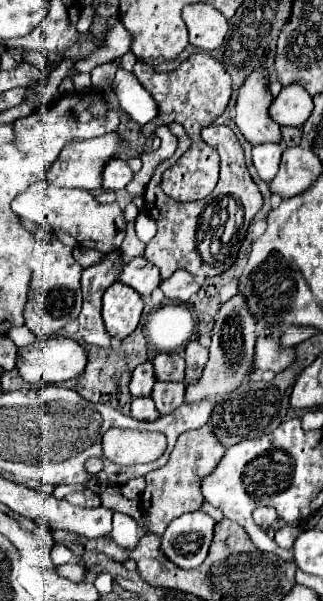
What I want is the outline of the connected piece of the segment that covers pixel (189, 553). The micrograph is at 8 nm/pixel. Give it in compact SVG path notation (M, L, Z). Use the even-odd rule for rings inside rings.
M203 511L181 515L161 535L161 553L181 569L195 569L207 557L213 527L215 521Z

